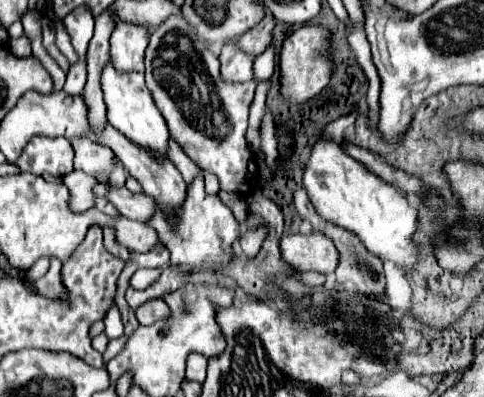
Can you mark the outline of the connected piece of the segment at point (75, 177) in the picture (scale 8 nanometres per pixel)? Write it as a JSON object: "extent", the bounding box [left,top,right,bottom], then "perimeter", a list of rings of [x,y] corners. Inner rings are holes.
{"extent":[62,171,96,213],"perimeter":[[[72,171],[62,181],[70,189],[70,211],[84,213],[90,207],[94,207],[94,193],[92,193],[92,185],[96,183],[94,177],[82,171]]]}

